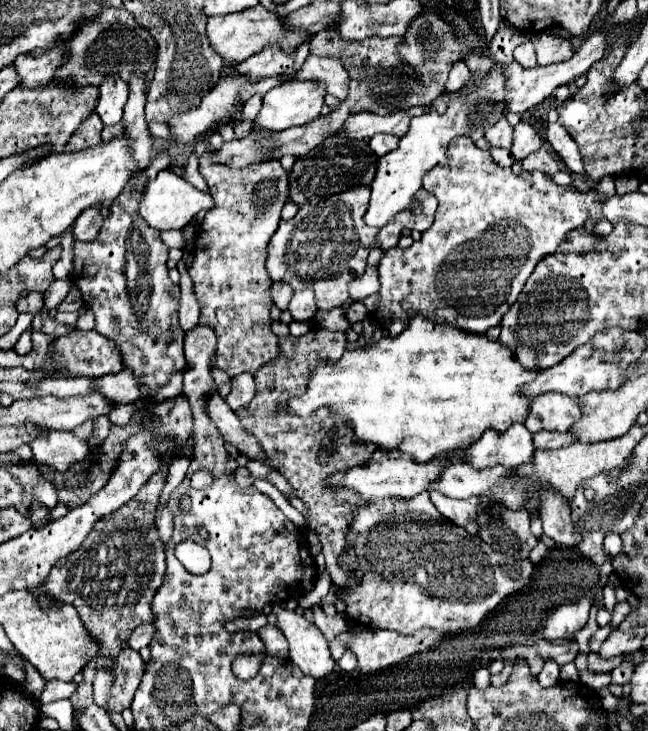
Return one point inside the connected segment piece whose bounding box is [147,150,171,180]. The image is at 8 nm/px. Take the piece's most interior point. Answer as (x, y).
(163, 159)

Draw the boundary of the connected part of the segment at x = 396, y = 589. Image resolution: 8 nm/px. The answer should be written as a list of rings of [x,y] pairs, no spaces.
[[[427,492],[415,498],[385,498],[369,506],[363,506],[347,534],[347,544],[355,546],[359,568],[365,572],[363,580],[355,588],[343,588],[347,612],[345,616],[365,628],[387,628],[401,634],[413,634],[421,628],[437,628],[449,632],[457,628],[457,616],[461,616],[461,630],[479,626],[489,612],[497,610],[507,596],[523,592],[533,576],[533,562],[521,558],[509,558],[495,552],[479,536],[471,536],[465,528],[445,520]]]

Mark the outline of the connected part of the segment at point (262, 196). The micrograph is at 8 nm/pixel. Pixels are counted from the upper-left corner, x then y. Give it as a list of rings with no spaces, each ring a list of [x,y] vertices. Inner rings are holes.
[[[207,150],[201,156],[199,172],[209,186],[209,194],[215,200],[215,208],[207,212],[199,234],[195,238],[195,262],[189,268],[189,276],[193,280],[193,290],[201,308],[199,324],[211,326],[217,336],[217,354],[213,358],[213,366],[221,368],[227,376],[237,376],[241,372],[255,374],[263,364],[277,356],[277,336],[269,326],[269,310],[273,306],[271,300],[271,276],[265,268],[267,244],[281,222],[281,210],[289,198],[289,172],[279,164],[279,160],[265,164],[251,164],[247,168],[229,168],[211,162],[211,152]]]

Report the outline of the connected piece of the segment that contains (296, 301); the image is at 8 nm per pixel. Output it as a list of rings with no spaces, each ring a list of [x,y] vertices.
[[[305,288],[301,292],[295,292],[291,302],[289,302],[289,312],[291,312],[293,320],[299,320],[299,322],[311,320],[315,316],[315,312],[317,312],[313,292],[309,288]]]

